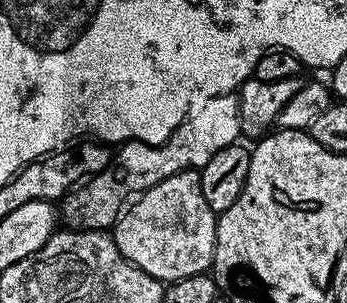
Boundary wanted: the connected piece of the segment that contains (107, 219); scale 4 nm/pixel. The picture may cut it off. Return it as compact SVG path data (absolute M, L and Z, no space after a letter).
M237 95L217 96L208 102L198 112L193 112L185 122L174 131L168 139L161 142L147 142L145 140L127 140L113 153L112 159L105 170L97 172L89 180L77 185L66 193L60 200L60 216L65 227L70 230L110 230L122 215L124 209L135 198L147 192L152 186L164 182L164 178L172 178L181 172L201 170L208 166L208 161L224 146L232 146L242 136L240 126L240 106Z

